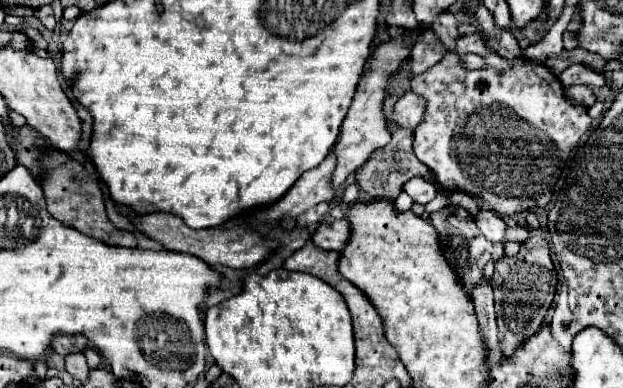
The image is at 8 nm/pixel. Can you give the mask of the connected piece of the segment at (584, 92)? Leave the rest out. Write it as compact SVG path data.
M568 86L566 94L570 94L574 102L582 102L582 106L588 106L588 108L596 102L596 96L588 86Z

